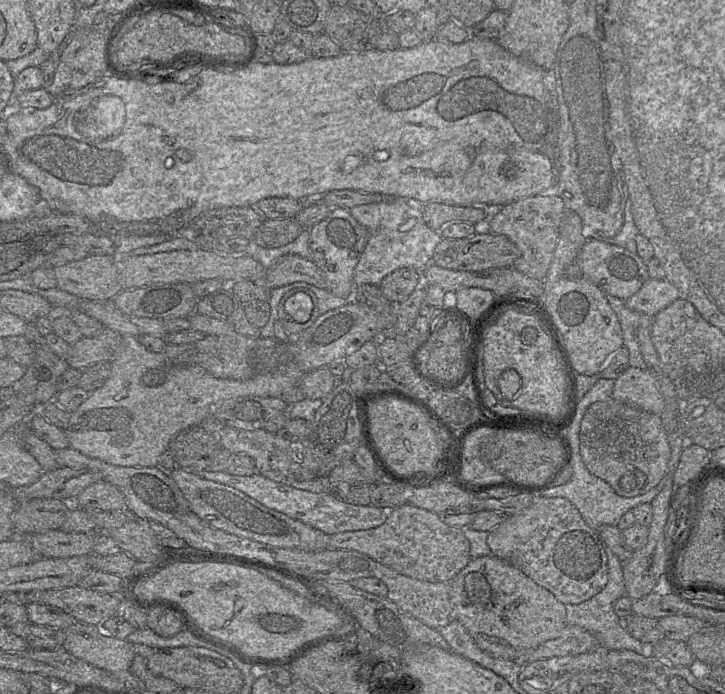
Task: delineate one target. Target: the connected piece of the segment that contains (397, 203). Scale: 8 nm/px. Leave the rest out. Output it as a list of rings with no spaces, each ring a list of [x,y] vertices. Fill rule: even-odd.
[[[387,198],[382,202],[356,205],[349,209],[356,221],[370,232],[367,245],[354,269],[355,286],[379,286],[387,275],[400,268],[413,268],[423,272],[432,263],[434,250],[443,237],[439,231],[426,225],[422,208],[410,206],[408,199],[410,198]]]

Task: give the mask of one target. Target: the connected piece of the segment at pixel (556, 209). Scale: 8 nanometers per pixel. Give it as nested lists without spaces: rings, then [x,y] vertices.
[[[552,194],[529,196],[502,206],[490,222],[490,231],[506,236],[520,250],[520,257],[512,267],[528,277],[544,280],[552,262],[559,227],[565,214],[565,203],[560,196]]]

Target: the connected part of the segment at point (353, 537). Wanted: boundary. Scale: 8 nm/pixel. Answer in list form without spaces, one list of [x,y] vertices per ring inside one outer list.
[[[411,504],[389,510],[385,523],[376,528],[329,535],[329,549],[354,550],[363,553],[399,574],[430,583],[450,582],[471,560],[470,544],[461,528],[448,526],[436,513]]]

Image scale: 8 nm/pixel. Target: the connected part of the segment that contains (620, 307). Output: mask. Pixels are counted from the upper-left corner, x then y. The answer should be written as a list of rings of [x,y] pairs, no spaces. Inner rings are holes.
[[[606,294],[606,299],[615,312],[623,333],[623,346],[629,351],[629,366],[647,369],[647,365],[640,352],[637,342],[637,329],[639,327],[651,328],[653,316],[631,310],[626,301]]]

